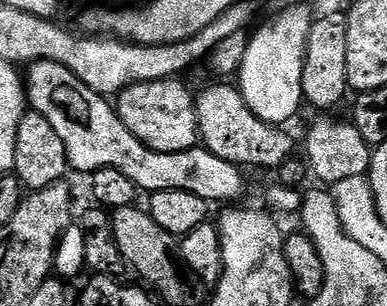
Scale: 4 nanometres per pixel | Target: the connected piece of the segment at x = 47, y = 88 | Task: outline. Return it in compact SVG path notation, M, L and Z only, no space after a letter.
M43 59L31 64L27 71L27 106L31 110L42 113L42 117L46 117L46 121L50 121L50 126L58 132L62 145L66 145L68 165L73 172L91 173L103 167L113 167L118 169L118 173L126 173L126 177L130 177L130 181L141 192L182 189L182 193L194 193L210 205L228 202L231 204L236 201L231 201L231 199L236 199L243 193L245 172L241 168L235 167L230 161L222 161L222 157L214 157L214 153L210 153L203 145L197 145L178 153L158 153L154 149L142 145L142 141L138 141L138 137L134 137L134 133L130 133L130 129L126 129L126 125L122 125L115 106L105 96L94 93L86 85L82 85L82 81L78 81L78 77L74 77L74 73L70 73L70 69L66 69L66 65L58 65L54 61Z

